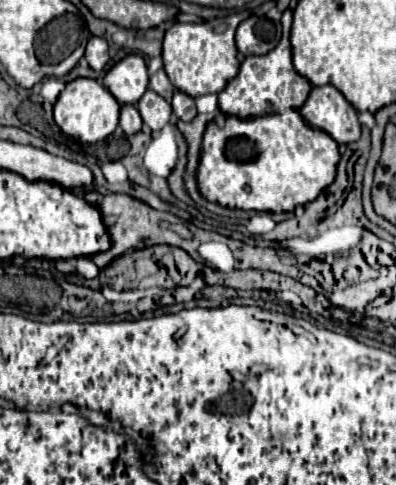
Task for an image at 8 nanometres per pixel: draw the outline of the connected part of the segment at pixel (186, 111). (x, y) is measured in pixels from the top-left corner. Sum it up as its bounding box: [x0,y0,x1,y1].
[171,92,197,120]

